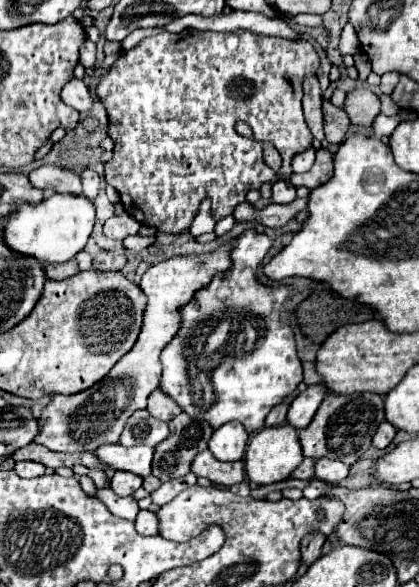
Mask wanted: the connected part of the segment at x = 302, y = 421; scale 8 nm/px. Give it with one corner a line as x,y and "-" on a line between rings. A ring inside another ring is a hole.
322,383
310,385
304,393
300,393
292,401
292,405
288,409
288,415
286,415
286,423
296,427
296,429
304,429
312,421
316,409
320,407
320,403
322,403
322,399
326,395
328,395
328,391
326,391
326,387

